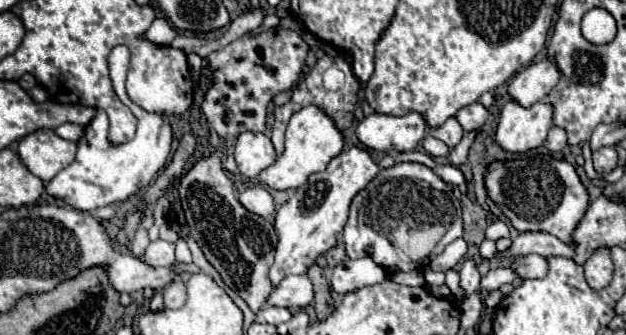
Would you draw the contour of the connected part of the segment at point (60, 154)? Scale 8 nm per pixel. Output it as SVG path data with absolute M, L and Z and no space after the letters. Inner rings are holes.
M40 129L20 141L18 155L36 177L48 183L58 171L72 163L76 147L76 141L58 137L54 129Z

